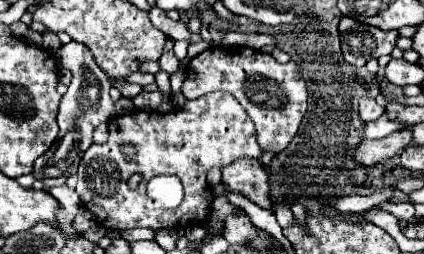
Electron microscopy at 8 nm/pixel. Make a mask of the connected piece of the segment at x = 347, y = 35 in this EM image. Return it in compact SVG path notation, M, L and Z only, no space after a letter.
M341 17L339 23L343 59L355 67L363 67L371 57L389 55L399 39L397 31L383 31L377 27L361 25L351 17Z

